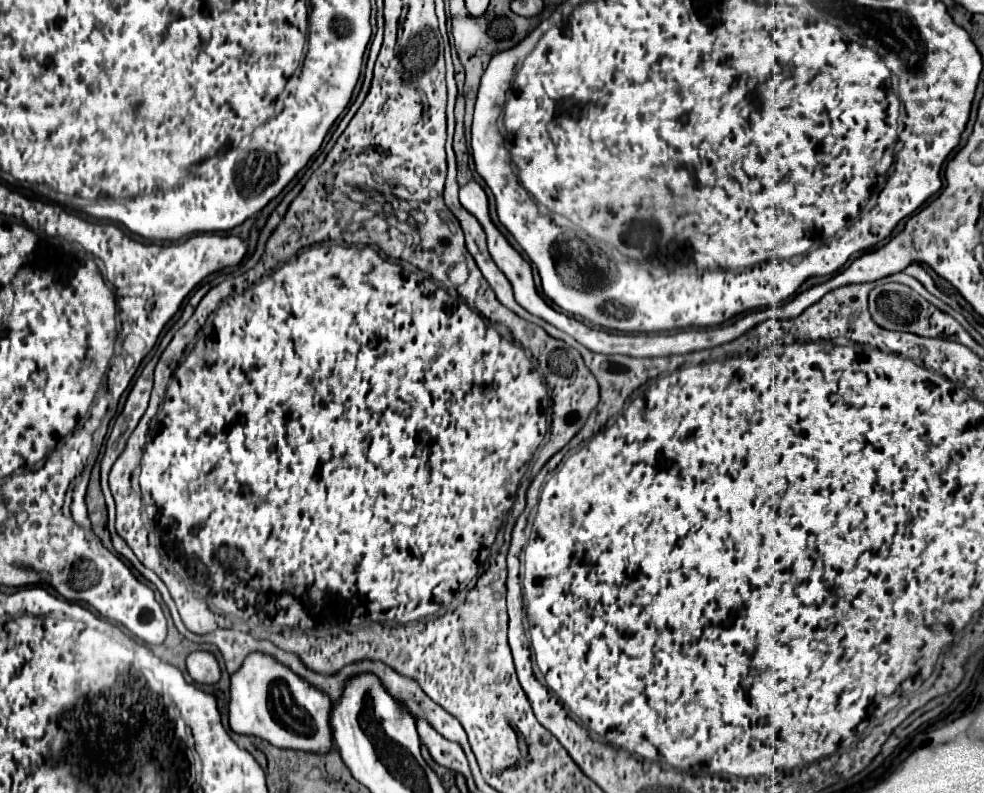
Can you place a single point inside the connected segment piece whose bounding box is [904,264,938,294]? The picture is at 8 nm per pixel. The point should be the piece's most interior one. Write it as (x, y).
(916, 270)

